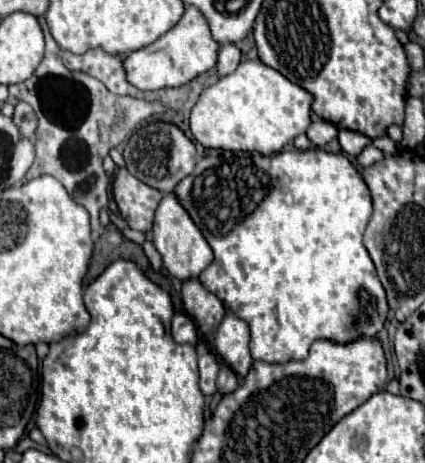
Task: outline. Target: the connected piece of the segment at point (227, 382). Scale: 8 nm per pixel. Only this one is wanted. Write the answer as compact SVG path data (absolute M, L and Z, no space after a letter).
M223 364L219 368L219 376L217 376L217 388L219 388L219 392L221 394L229 394L229 392L233 392L237 388L237 384L239 384L237 374L227 364Z

